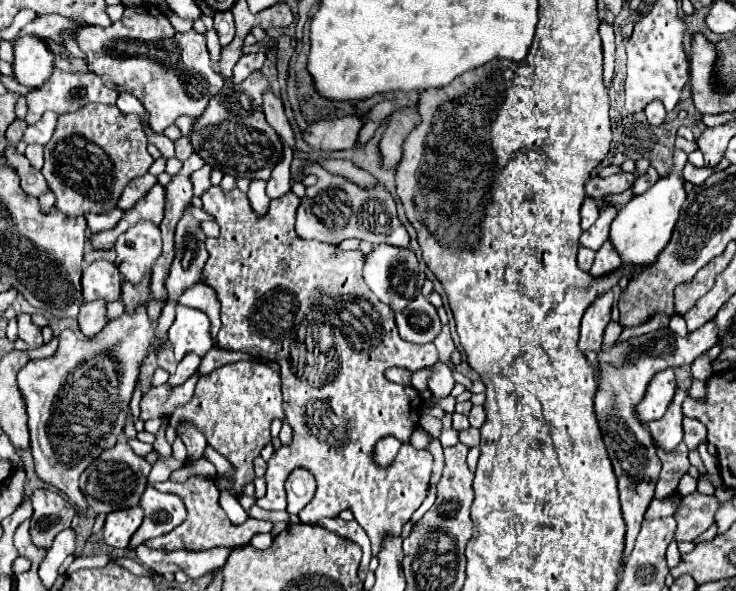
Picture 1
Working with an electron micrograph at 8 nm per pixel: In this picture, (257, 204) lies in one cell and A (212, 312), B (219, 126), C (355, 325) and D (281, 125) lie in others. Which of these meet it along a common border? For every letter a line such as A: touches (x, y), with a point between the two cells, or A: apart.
A: apart
B: touches (259, 179)
C: touches (253, 209)
D: apart

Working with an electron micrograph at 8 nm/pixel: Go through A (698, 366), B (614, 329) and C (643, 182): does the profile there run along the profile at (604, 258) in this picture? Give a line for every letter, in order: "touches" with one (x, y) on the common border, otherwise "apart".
A: apart
B: apart
C: apart

